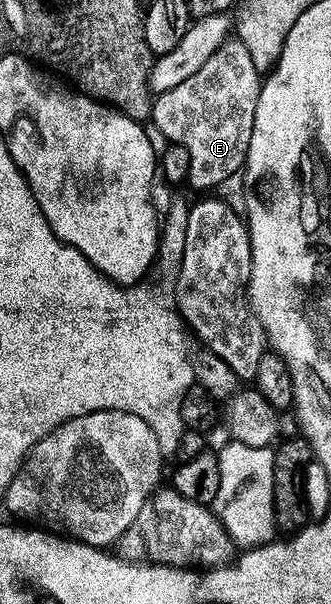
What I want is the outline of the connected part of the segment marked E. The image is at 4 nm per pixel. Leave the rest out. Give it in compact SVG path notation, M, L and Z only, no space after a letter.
M227 41L221 45L218 50L213 53L213 56L206 61L206 65L202 69L198 70L198 73L191 74L186 81L182 81L180 85L175 85L174 88L168 92L162 92L155 96L152 104L152 114L150 116L151 122L156 122L156 127L165 135L165 140L168 143L177 143L182 145L186 149L186 153L190 153L190 173L188 174L187 186L197 187L198 190L204 191L200 193L208 193L211 187L216 187L219 183L227 181L231 175L239 176L243 172L248 161L248 150L250 149L250 137L254 133L254 117L256 116L256 110L258 109L258 97L260 96L260 89L262 86L261 72L256 70L254 61L250 57L250 53L246 45L239 41Z

